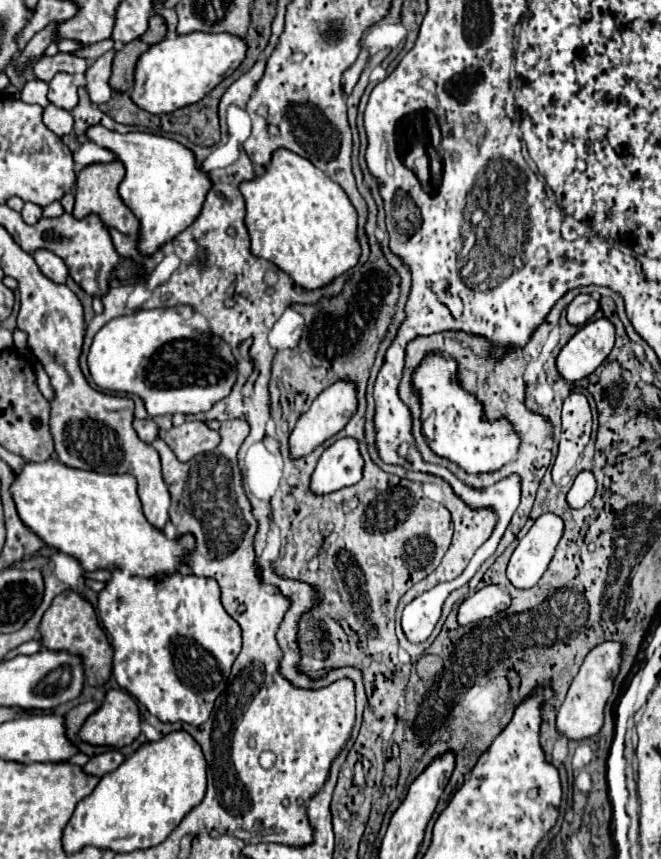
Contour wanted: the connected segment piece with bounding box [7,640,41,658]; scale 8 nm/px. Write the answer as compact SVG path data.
M29 640L29 642L21 644L19 648L11 650L11 652L7 654L7 658L13 658L13 656L17 656L17 654L35 654L35 652L39 652L39 648L41 648L41 642L39 642L39 640Z

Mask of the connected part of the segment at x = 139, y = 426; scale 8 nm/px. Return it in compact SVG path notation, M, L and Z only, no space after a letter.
M153 418L135 420L135 422L133 422L133 428L137 430L137 434L139 434L139 438L141 438L143 442L153 442L153 440L157 438L157 432L159 432L157 424L153 422Z

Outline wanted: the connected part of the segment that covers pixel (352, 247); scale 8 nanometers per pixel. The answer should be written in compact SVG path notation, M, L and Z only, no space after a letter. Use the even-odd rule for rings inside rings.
M277 150L265 174L241 184L241 194L247 202L245 224L251 236L251 252L273 262L279 270L289 274L293 282L305 290L329 286L337 276L351 270L361 258L361 244L357 240L357 210L339 184L315 168L307 158L291 150Z

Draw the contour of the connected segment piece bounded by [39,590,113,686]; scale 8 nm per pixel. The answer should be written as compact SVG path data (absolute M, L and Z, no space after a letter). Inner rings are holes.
M65 590L61 592L49 610L45 612L41 620L41 642L45 648L59 652L67 650L69 654L79 654L85 664L85 674L87 674L87 684L91 686L103 686L113 670L113 646L109 644L103 628L99 626L95 608L77 592Z

